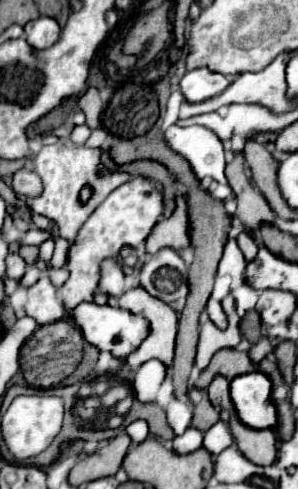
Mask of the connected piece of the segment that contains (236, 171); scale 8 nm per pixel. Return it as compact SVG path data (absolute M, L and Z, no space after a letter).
M240 152L234 154L234 160L226 164L226 178L238 200L236 216L248 230L258 230L264 222L274 222L274 212L268 206L268 200L250 182L244 164L244 156Z

